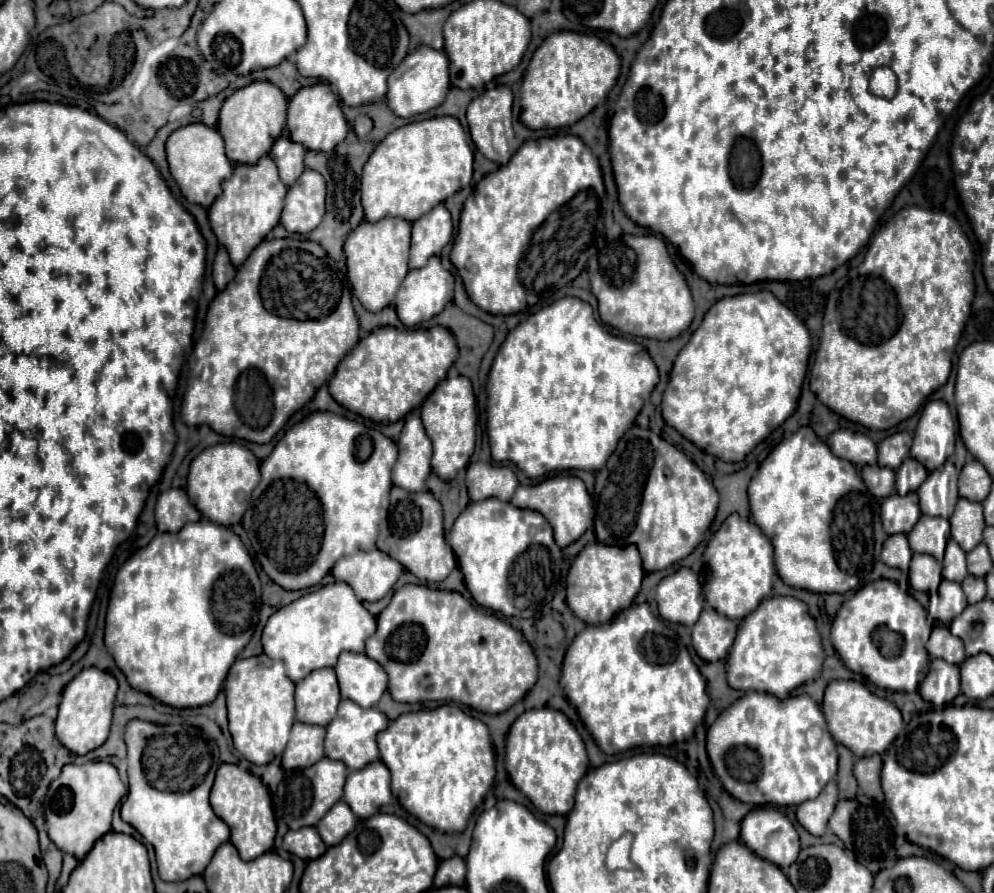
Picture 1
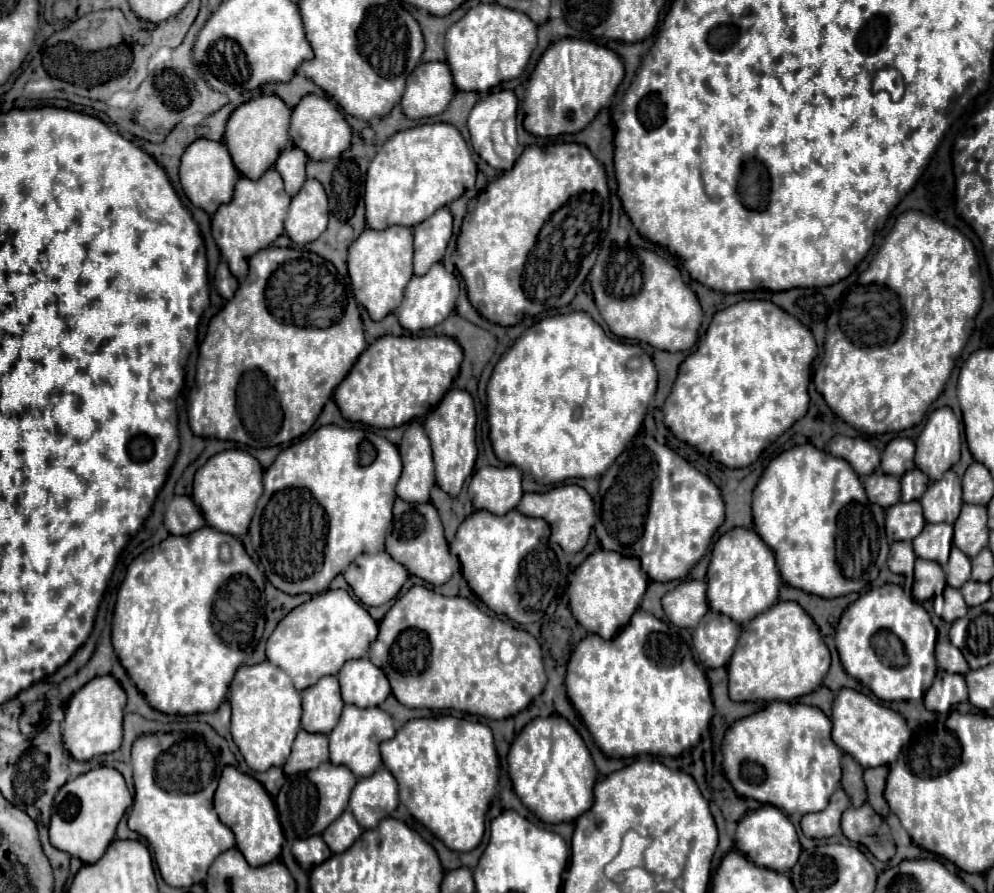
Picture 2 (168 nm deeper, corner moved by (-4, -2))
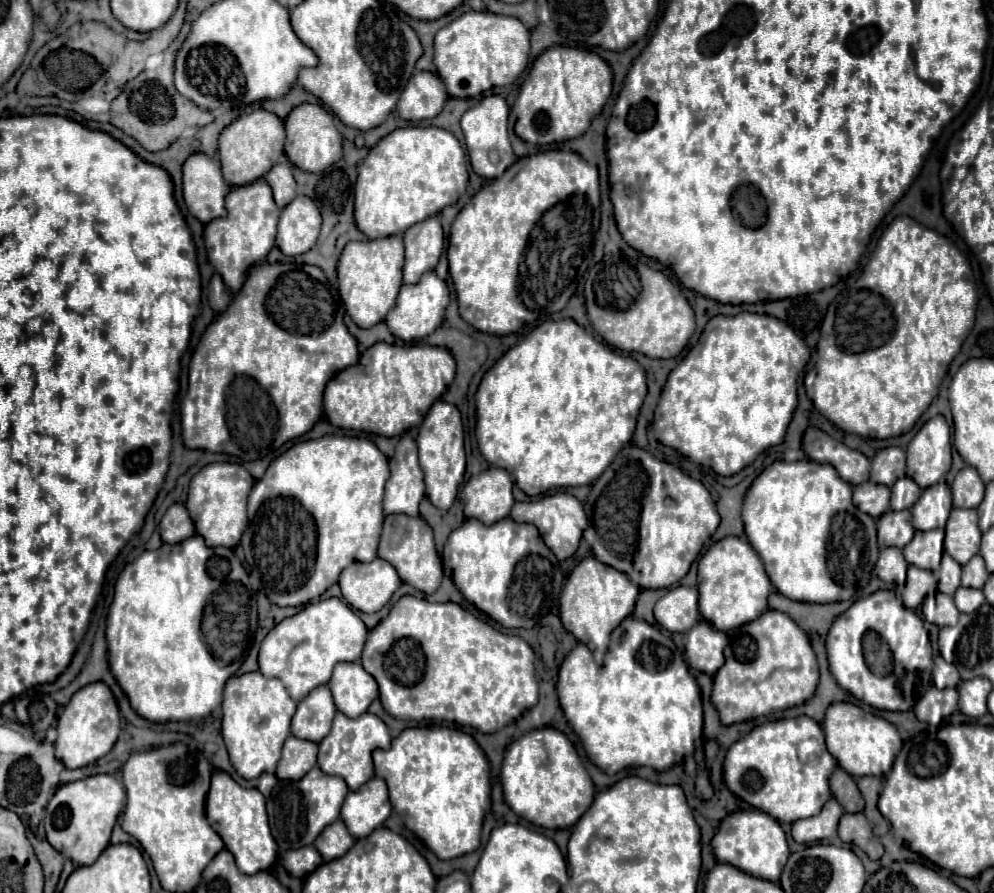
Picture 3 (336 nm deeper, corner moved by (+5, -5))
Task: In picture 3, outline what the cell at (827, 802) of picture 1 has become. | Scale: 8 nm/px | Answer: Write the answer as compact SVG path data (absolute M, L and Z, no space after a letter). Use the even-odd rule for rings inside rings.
M830 798L824 804L824 808L820 810L820 814L816 814L812 818L806 818L806 820L796 820L792 824L792 838L796 842L802 842L802 844L826 840L826 838L836 834L838 820L840 820L842 814L844 814L844 810L838 804L838 800Z

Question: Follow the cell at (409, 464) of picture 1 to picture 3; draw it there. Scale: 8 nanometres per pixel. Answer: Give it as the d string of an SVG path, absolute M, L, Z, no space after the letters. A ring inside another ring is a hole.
M404 434L390 458L390 480L384 490L384 514L406 512L418 516L418 504L424 498L424 480L418 466L418 448L410 434Z

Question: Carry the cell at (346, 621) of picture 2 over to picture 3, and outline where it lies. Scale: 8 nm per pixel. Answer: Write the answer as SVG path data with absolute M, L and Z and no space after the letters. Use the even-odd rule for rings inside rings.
M340 598L306 604L298 614L282 620L268 632L258 654L260 672L280 678L297 707L302 696L330 680L332 668L338 662L356 662L360 658L366 636L368 628L364 622Z

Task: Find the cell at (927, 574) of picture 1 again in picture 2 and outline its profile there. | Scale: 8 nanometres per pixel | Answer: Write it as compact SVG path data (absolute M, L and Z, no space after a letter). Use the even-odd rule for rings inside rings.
M923 559L915 561L913 597L917 601L942 595L946 585L946 576L941 565L935 565L935 561L923 561Z

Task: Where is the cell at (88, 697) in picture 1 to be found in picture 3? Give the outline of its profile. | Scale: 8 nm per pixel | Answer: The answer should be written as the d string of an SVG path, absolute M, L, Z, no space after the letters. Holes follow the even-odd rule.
M94 682L94 684L80 688L64 706L58 718L56 730L58 730L58 738L54 742L56 756L68 768L82 768L102 758L104 754L108 754L120 730L120 714L118 714L118 706L110 688L104 682Z

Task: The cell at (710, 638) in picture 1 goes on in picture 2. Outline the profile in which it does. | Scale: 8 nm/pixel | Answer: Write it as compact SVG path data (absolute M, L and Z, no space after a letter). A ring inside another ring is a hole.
M709 611L693 631L693 649L707 669L725 667L731 659L737 637L739 625L721 613Z

